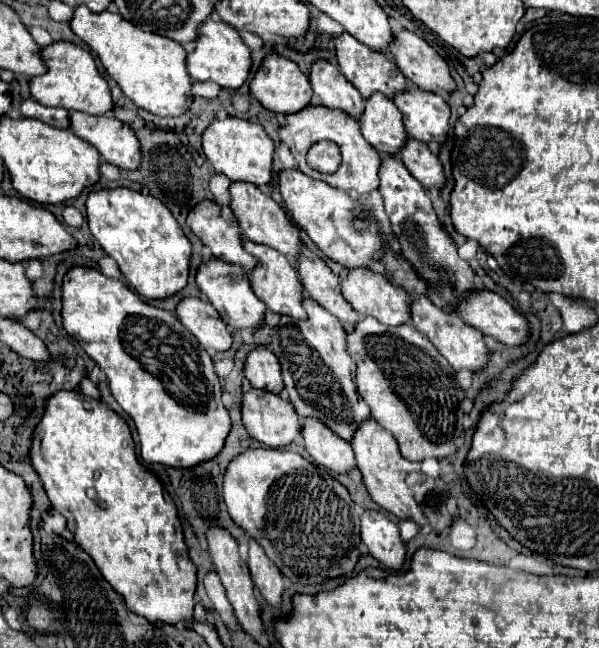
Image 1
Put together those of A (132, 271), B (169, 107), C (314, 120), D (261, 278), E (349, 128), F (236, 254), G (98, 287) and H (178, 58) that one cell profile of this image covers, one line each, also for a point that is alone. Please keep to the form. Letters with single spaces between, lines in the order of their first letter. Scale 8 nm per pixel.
A
B H
C E
D
F
G

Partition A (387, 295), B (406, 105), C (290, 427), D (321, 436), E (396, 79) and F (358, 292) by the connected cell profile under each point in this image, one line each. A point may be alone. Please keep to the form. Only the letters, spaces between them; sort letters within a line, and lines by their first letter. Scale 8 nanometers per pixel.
A F
B
C
D
E

